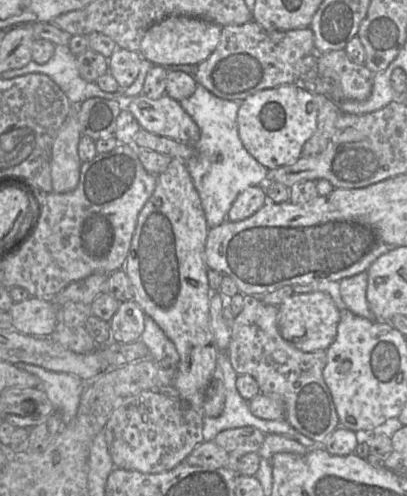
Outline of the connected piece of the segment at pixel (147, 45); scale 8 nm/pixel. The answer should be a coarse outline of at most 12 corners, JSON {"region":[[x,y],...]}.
{"region":[[171,16],[153,25],[139,53],[155,65],[198,65],[222,27]]}

